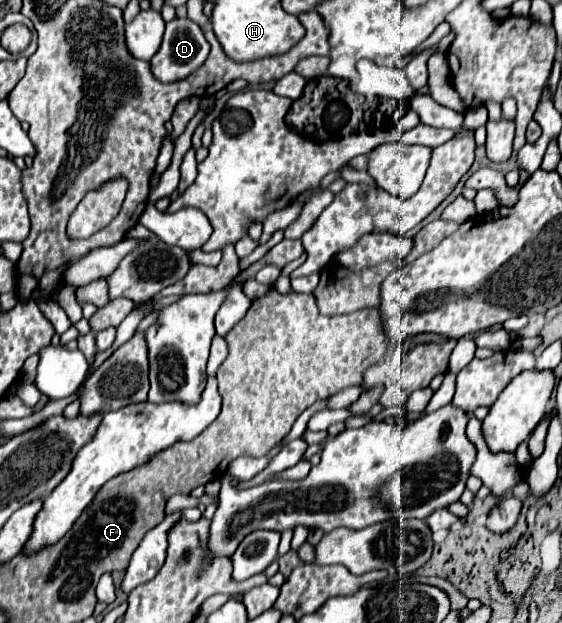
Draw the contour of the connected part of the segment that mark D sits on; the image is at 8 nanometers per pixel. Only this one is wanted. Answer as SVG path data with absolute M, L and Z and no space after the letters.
M174 18L166 24L162 46L150 60L152 72L160 82L188 78L188 74L202 66L208 50L210 46L196 22L190 18Z

